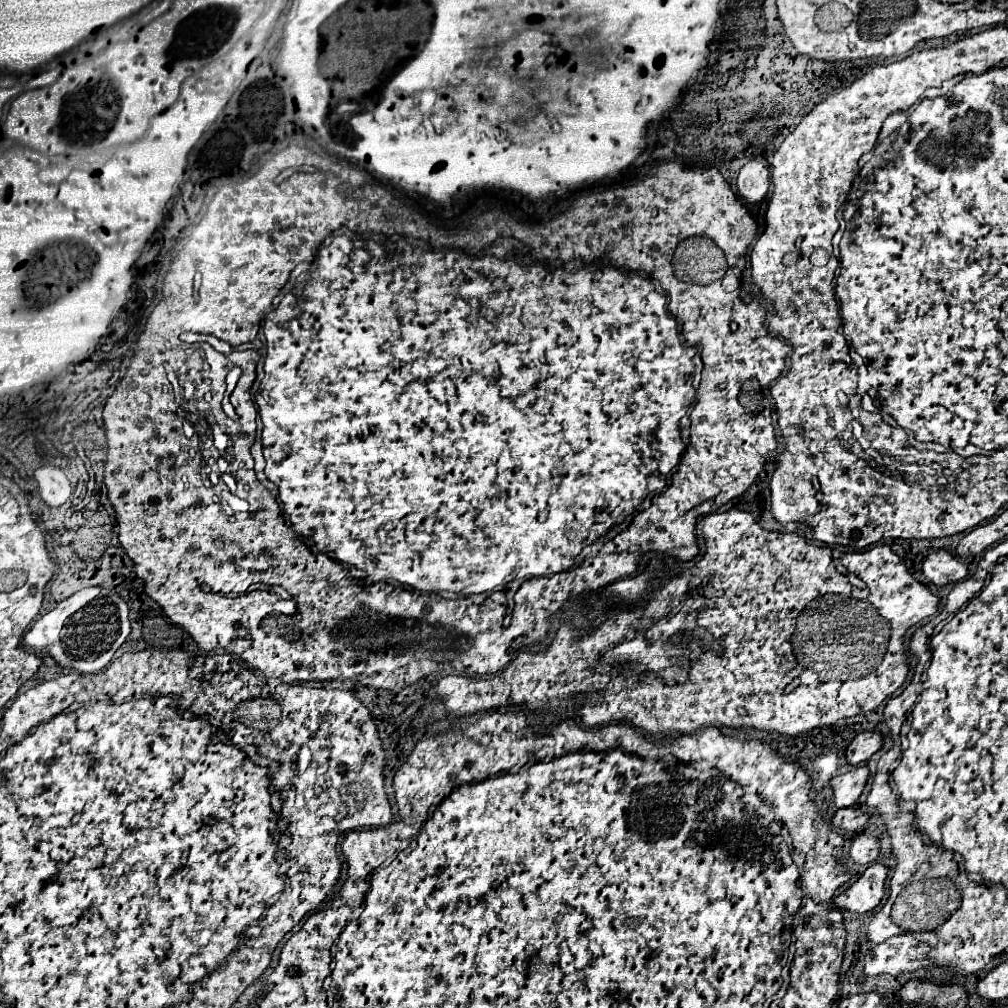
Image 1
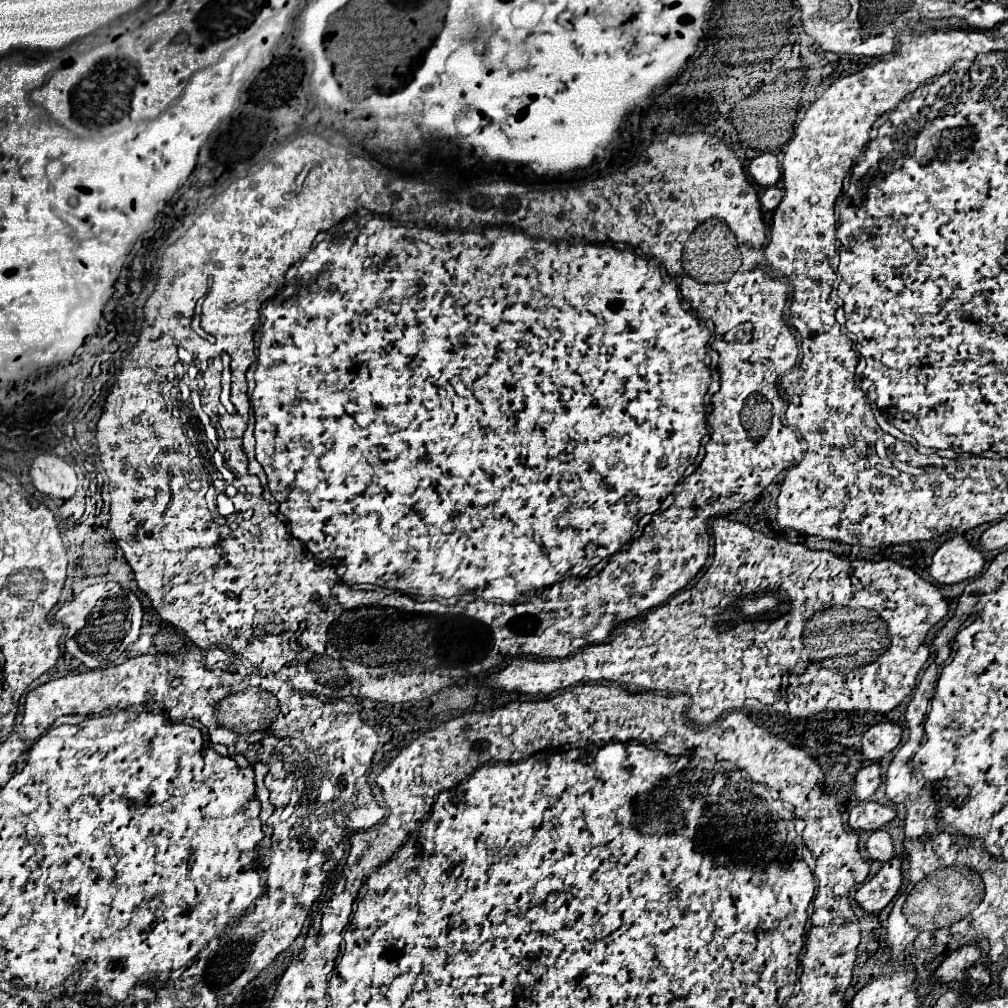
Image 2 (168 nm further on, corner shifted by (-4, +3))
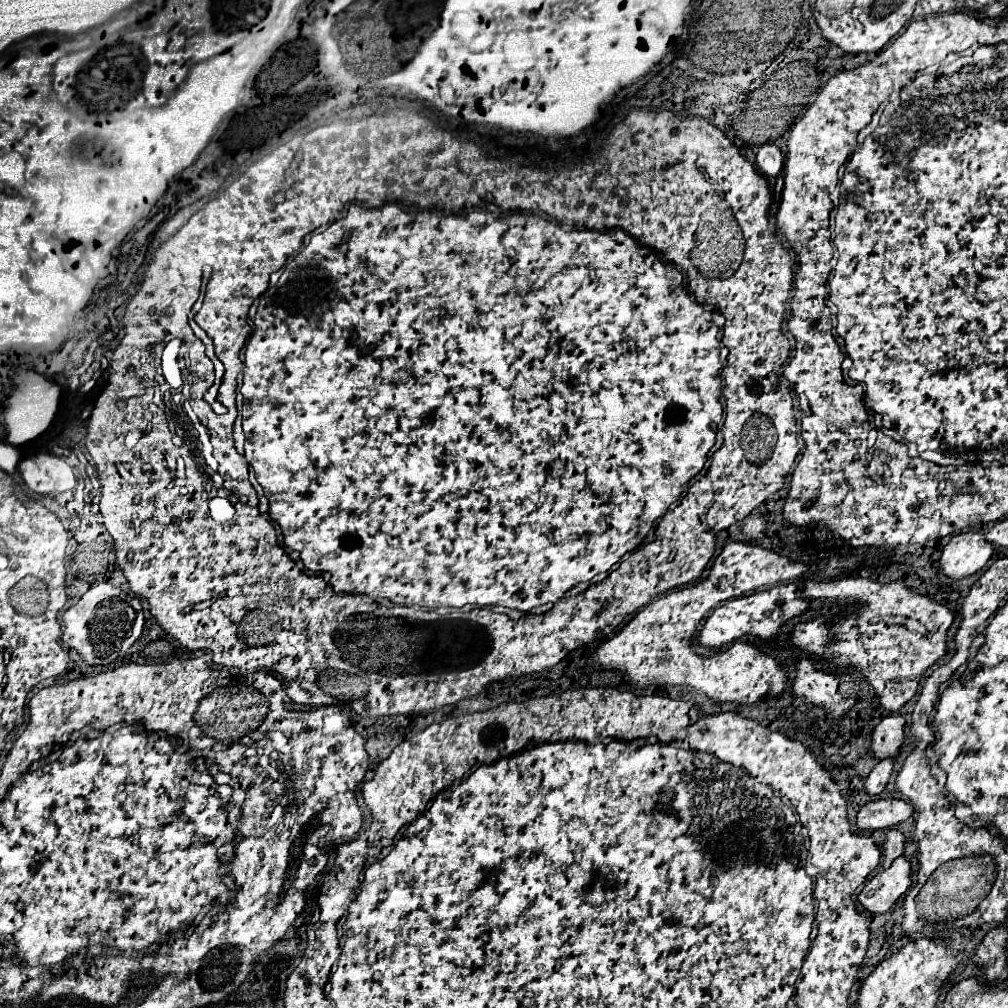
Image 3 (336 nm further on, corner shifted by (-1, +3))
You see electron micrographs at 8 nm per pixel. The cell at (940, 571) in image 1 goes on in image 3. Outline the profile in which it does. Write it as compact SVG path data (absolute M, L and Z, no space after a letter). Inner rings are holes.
M960 532L944 546L940 556L940 572L952 580L968 578L982 570L994 548L980 532Z

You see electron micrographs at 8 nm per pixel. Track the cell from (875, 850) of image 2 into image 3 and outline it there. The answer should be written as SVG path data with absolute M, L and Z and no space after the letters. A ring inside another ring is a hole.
M888 830L886 832L886 840L882 846L882 864L888 868L892 864L894 858L898 858L904 852L904 834L898 830Z

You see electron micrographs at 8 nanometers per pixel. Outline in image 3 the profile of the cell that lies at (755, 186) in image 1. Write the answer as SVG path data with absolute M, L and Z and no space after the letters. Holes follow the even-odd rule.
M764 144L756 154L756 166L768 178L774 178L782 170L782 164L784 164L782 152L774 144Z

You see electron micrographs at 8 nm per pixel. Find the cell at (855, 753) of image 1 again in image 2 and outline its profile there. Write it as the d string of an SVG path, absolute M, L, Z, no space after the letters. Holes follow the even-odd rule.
M881 722L871 726L863 736L863 756L867 760L881 760L901 742L901 726L897 722Z

